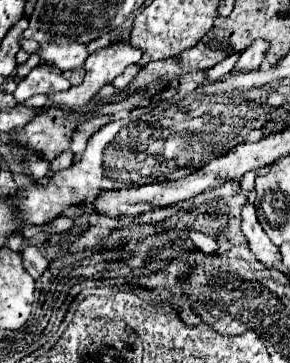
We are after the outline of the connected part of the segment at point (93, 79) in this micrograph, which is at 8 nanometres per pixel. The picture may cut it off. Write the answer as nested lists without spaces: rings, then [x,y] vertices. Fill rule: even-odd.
[[[114,40],[110,46],[96,50],[86,58],[88,70],[84,76],[84,82],[80,86],[72,86],[66,92],[56,92],[52,100],[56,104],[68,104],[68,106],[80,106],[84,108],[90,98],[104,86],[110,84],[118,74],[122,74],[130,64],[138,64],[142,58],[142,50],[134,48],[130,40]]]

